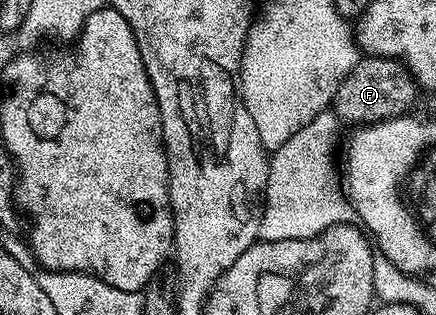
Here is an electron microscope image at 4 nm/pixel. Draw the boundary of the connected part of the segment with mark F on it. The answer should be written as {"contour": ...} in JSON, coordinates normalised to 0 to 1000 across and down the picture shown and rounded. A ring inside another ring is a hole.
{"contour":[[[846,175],[828,187],[807,232],[775,273],[766,356],[791,397],[865,394],[869,381],[899,381],[908,368],[943,359],[954,292],[959,295],[956,260],[924,190],[897,178]]]}

